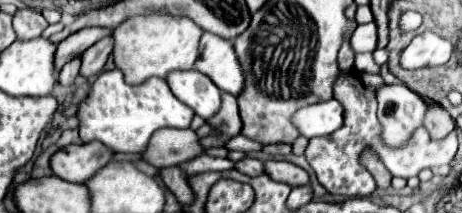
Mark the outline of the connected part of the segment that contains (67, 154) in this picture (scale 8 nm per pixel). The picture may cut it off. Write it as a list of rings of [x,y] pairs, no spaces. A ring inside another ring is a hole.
[[[100,141],[84,145],[68,145],[52,157],[52,171],[56,177],[70,183],[86,183],[98,169],[108,165],[114,151]]]

